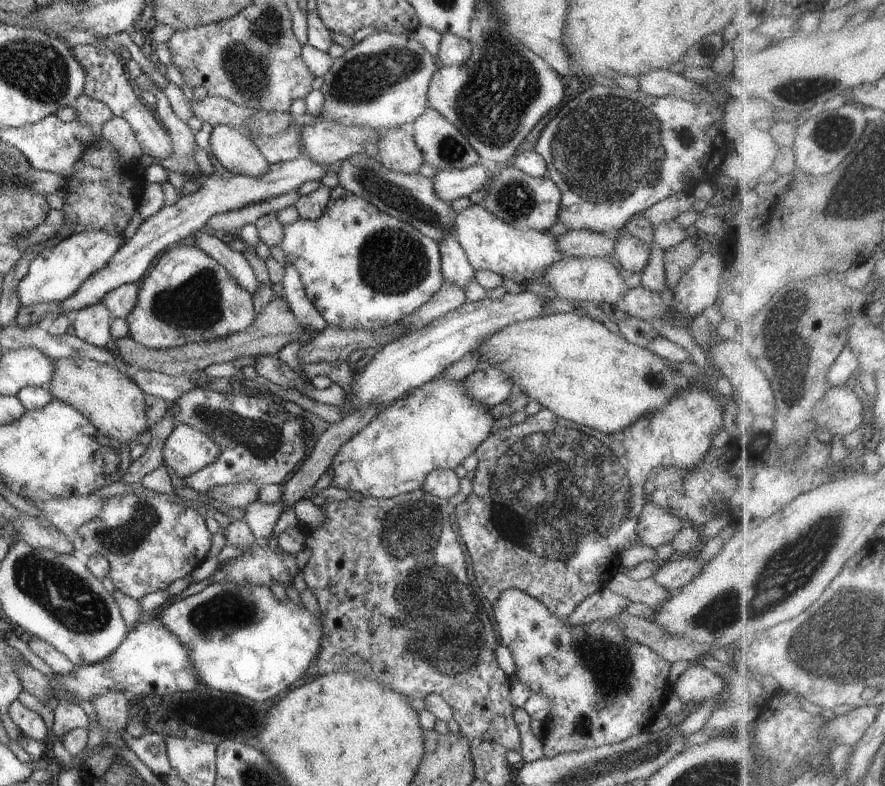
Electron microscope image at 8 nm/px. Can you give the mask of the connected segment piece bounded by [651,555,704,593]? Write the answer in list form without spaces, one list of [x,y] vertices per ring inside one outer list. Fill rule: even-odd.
[[[686,555],[666,561],[651,577],[669,593],[678,592],[688,581],[700,574],[704,565],[698,563],[698,558],[690,560]]]

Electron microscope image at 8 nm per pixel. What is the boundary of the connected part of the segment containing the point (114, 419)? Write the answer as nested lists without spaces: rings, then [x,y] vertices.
[[[57,358],[52,359],[55,369],[47,389],[54,399],[61,400],[76,408],[102,434],[112,440],[125,442],[128,446],[136,443],[138,434],[147,428],[145,395],[133,380],[120,373],[113,364],[92,359]]]

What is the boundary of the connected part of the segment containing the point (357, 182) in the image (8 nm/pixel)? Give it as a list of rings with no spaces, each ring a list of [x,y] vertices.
[[[356,153],[332,164],[339,178],[339,185],[353,195],[365,198],[378,210],[410,223],[417,231],[438,244],[448,231],[454,231],[456,213],[451,203],[441,199],[433,191],[433,180],[418,173],[404,173],[385,167],[377,158],[367,153]]]

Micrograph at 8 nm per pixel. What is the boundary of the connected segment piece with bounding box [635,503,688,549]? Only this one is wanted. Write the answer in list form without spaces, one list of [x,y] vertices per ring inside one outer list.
[[[646,503],[636,525],[640,546],[658,548],[661,544],[668,544],[672,537],[682,530],[685,525],[680,519],[671,516],[652,503]]]

